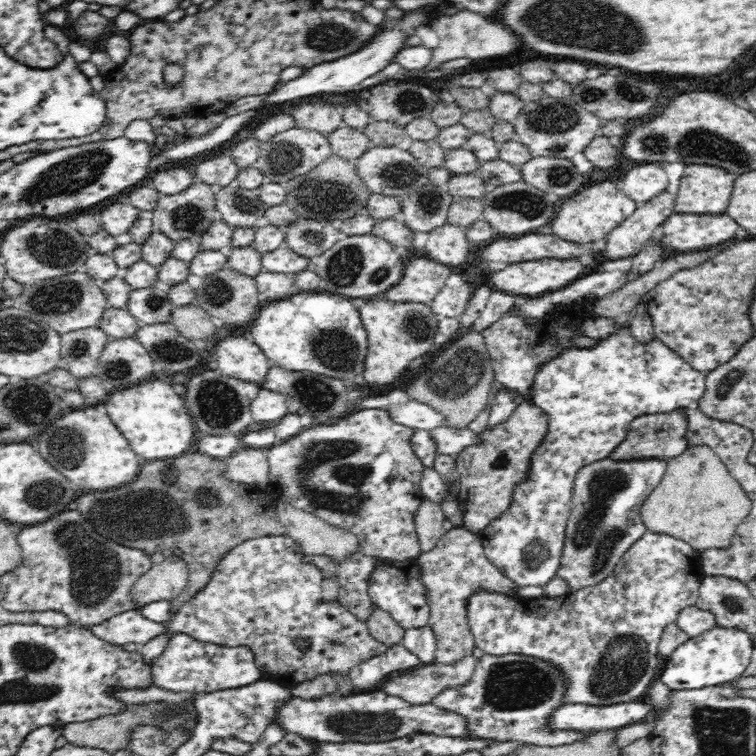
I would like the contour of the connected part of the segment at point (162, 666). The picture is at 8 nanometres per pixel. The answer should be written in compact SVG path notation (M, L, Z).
M183 632L172 634L165 649L150 665L154 686L192 695L240 688L262 678L254 653L247 646L218 646L211 642L200 642Z

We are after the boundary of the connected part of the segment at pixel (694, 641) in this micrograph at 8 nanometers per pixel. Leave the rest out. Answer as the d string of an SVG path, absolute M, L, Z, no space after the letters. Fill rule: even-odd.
M716 624L679 644L668 657L659 680L672 691L698 690L731 682L748 668L754 649L754 643L746 631Z

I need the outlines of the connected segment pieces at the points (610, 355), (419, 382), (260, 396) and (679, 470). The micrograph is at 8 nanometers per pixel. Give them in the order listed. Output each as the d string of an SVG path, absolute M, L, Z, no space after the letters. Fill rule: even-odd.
M617 325L613 334L600 339L593 347L570 347L542 363L536 371L527 400L547 414L546 438L532 454L526 480L515 486L510 508L477 534L486 558L518 587L544 587L557 577L578 470L610 457L626 439L630 423L638 416L669 413L685 408L690 402L698 402L705 391L705 376L706 373L694 369L670 350L662 339L654 337L647 343L638 342L630 333L629 325Z
M471 331L439 349L430 364L414 382L408 384L405 397L424 402L443 414L445 426L464 430L488 404L490 388L495 381L494 367L482 333Z
M261 388L250 405L254 422L278 422L289 413L287 401L283 394Z
M708 446L688 447L680 456L667 460L662 481L648 497L641 509L647 530L679 538L699 552L728 548L736 526L748 517L752 506L744 489Z

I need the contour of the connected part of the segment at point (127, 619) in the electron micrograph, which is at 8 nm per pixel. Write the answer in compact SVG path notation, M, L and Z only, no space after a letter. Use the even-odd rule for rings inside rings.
M134 609L121 612L102 624L92 625L89 629L94 636L108 644L124 645L128 642L140 644L149 641L165 633L169 628L166 623L152 622L144 618L139 609Z

